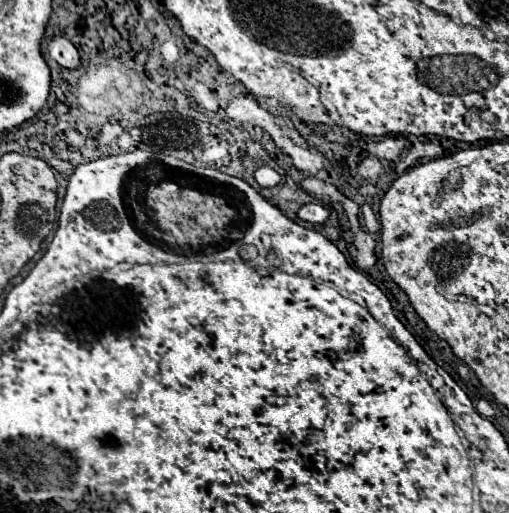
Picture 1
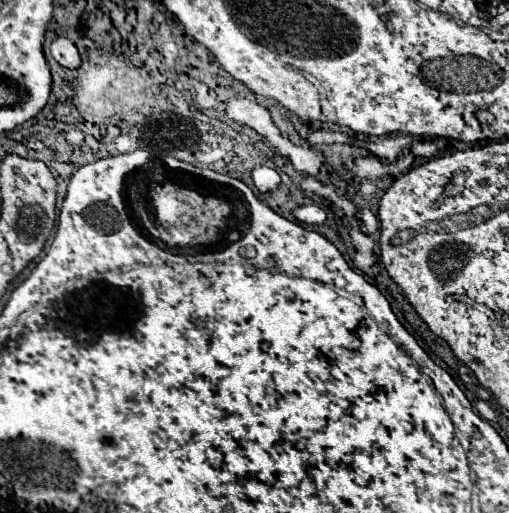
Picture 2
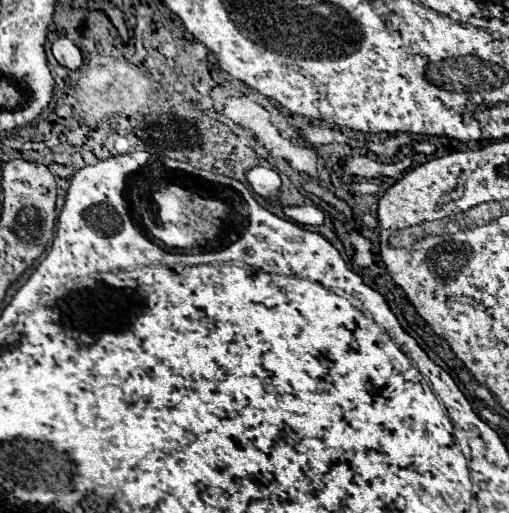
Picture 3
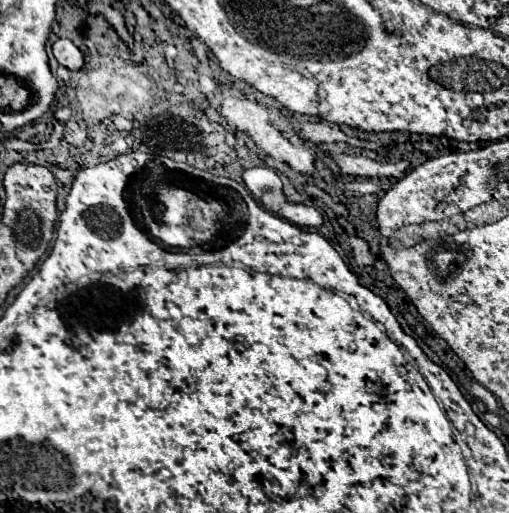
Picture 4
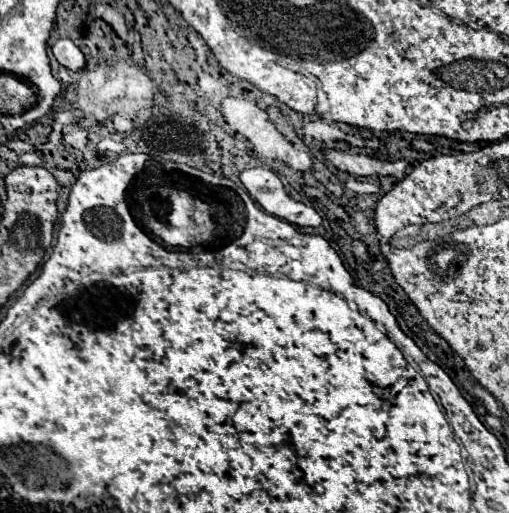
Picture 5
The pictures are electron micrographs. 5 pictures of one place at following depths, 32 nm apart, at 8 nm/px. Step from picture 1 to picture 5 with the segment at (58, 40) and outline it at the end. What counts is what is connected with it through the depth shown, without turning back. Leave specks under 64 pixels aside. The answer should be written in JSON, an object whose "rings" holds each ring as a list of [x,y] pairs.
{"rings":[[[68,38],[56,40],[56,44],[52,46],[52,52],[54,52],[56,60],[62,66],[66,66],[68,70],[80,70],[86,64],[84,62],[84,54],[80,52],[80,48],[72,40],[68,40]]]}

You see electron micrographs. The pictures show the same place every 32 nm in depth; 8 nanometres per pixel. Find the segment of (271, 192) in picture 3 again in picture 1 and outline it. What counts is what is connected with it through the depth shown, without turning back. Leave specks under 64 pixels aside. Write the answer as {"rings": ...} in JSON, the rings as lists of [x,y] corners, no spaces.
{"rings":[[[260,168],[256,172],[256,180],[260,182],[260,186],[264,188],[272,188],[278,184],[278,172],[274,168]]]}

